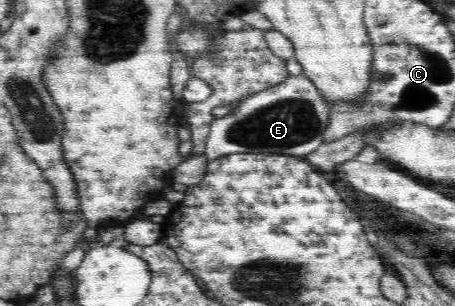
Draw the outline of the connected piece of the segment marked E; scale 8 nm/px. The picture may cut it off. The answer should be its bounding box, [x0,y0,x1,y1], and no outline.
[205,73,330,161]

